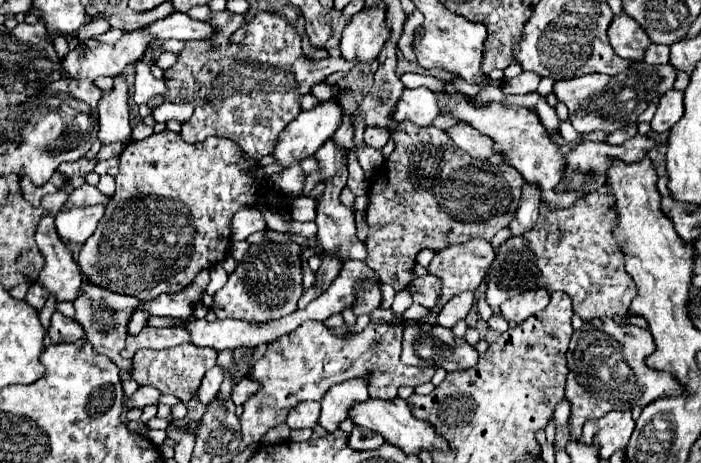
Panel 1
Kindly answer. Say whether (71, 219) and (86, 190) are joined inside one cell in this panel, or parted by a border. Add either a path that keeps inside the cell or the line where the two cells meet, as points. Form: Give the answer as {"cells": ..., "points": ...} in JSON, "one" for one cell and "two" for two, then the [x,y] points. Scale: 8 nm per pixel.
{"cells":"two","points":[[66,209],[76,207],[89,207],[95,204],[105,205]]}

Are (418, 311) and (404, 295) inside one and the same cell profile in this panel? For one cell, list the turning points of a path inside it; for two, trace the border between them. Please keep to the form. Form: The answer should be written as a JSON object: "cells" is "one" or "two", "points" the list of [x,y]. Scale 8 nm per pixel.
{"cells":"two","points":[[404,321],[404,312],[409,307],[411,307],[411,305],[413,305],[414,302]]}

